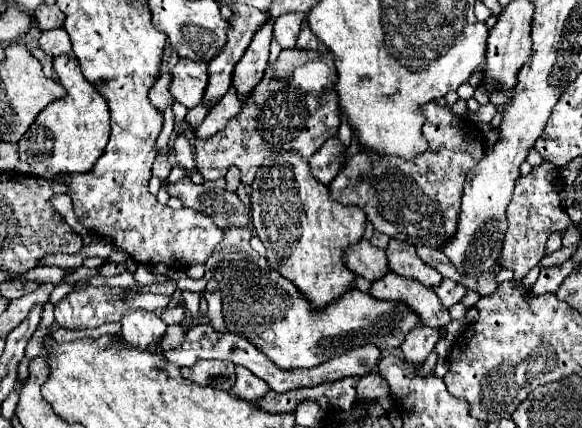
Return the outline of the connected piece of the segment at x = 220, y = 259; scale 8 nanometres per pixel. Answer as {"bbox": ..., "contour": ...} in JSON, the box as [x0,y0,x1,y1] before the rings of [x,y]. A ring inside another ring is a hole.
{"bbox":[206,230,424,368],"contour":[[[226,230],[224,240],[206,260],[206,274],[220,284],[228,332],[250,338],[276,366],[314,368],[364,344],[374,344],[380,352],[388,352],[400,348],[410,330],[424,326],[408,304],[378,300],[354,286],[324,308],[312,308],[312,302],[290,280],[252,250],[250,238],[250,230]]]}

